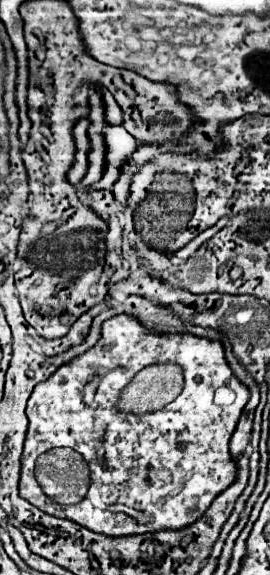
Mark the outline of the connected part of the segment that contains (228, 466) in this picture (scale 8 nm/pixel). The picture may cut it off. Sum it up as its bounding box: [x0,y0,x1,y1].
[19,314,249,536]

